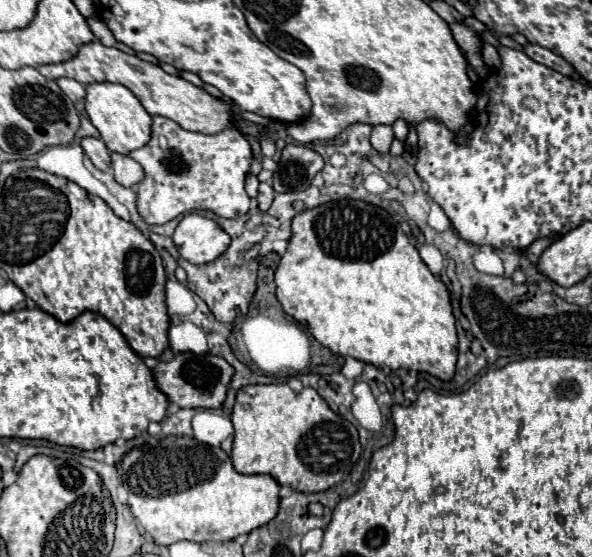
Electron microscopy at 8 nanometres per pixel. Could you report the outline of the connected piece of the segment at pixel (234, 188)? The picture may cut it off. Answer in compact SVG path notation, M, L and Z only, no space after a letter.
M154 117L152 123L152 139L142 147L130 153L132 159L136 159L146 177L138 183L138 211L142 219L150 225L162 225L170 219L184 215L188 211L212 211L220 217L240 217L246 215L250 209L250 197L244 191L244 179L250 171L252 163L252 149L246 137L238 129L224 129L216 135L204 135L204 133L192 133L182 129L176 121L168 117Z

